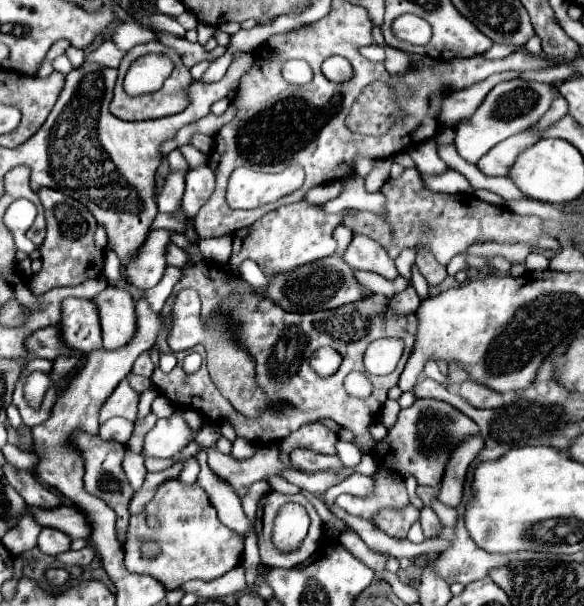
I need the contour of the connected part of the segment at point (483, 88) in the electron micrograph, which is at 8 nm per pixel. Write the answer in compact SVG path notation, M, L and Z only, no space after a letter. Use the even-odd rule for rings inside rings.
M505 71L505 73L497 73L487 77L485 81L471 85L469 89L459 89L459 91L451 91L449 95L445 95L443 103L441 103L441 113L439 113L439 123L445 127L455 127L459 121L468 119L481 105L481 101L485 99L485 95L489 93L489 89L493 89L497 83L507 81L507 79L515 79L519 77L517 71Z

